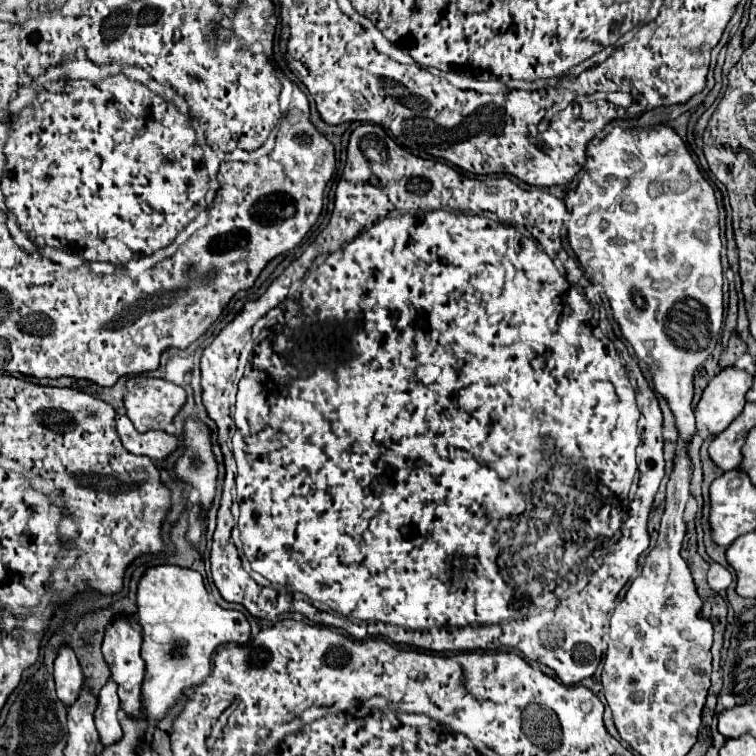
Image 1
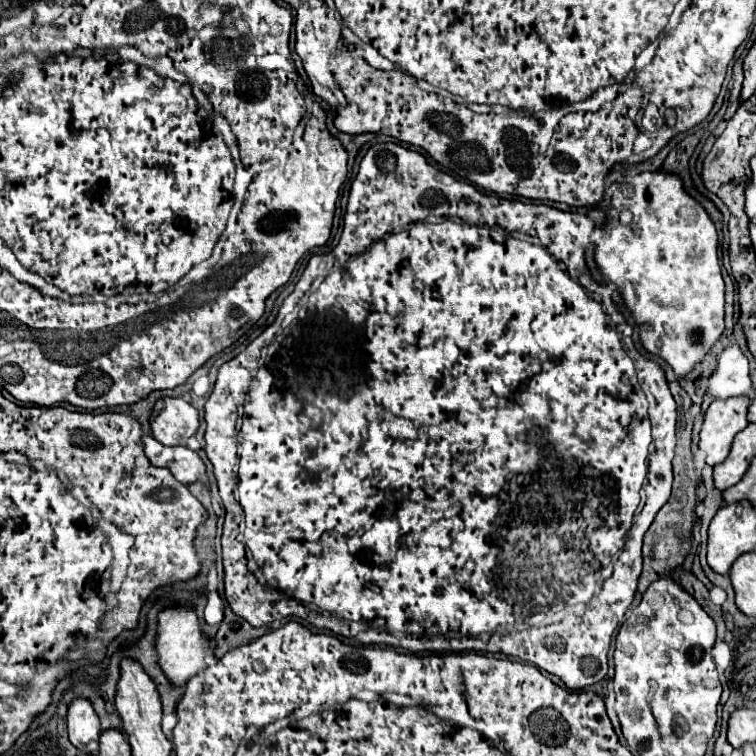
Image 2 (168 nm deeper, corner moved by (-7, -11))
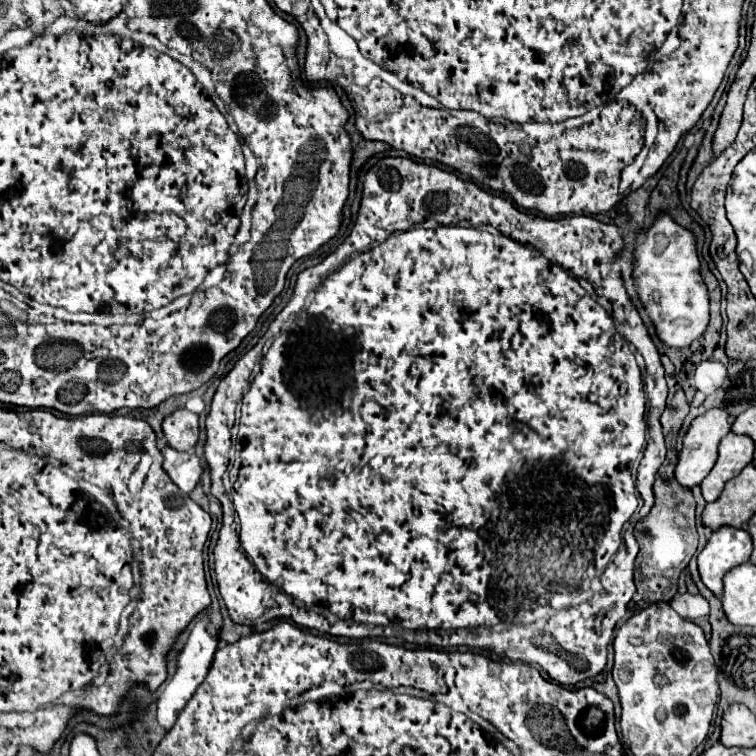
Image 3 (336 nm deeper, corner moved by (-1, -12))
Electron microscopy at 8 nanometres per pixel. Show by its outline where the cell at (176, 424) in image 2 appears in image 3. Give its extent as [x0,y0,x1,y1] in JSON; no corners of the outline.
[163,408,199,450]

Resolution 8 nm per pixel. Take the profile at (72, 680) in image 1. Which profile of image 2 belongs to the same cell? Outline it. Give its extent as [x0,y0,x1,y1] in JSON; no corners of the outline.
[67,697,101,753]

